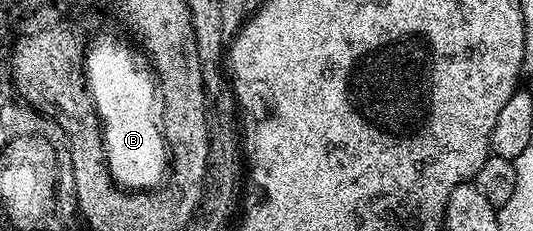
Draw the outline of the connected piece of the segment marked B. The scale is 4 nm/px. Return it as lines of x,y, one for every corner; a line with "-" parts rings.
116,35
105,37
104,46
90,48
84,63
86,71
87,93
93,100
94,109
102,125
103,146
106,152
106,162
115,183
123,189
144,192
160,186
169,171
169,147
162,134
161,103
158,84
147,62
147,59
137,50
132,50
129,41

